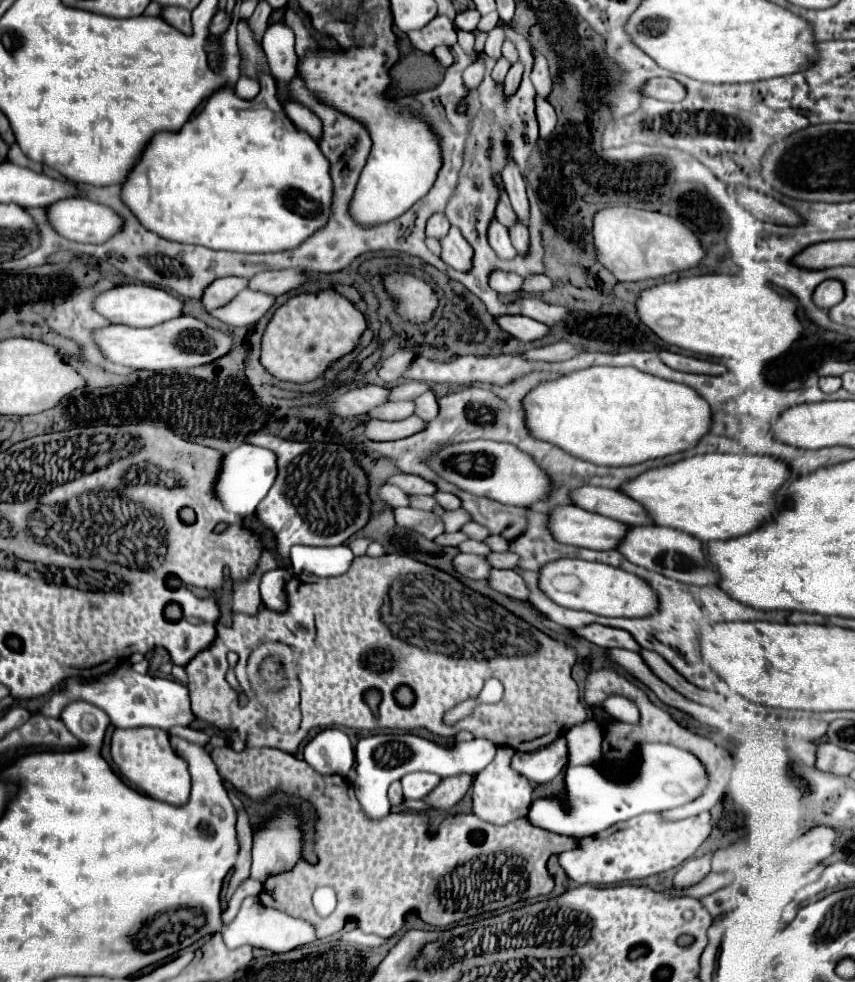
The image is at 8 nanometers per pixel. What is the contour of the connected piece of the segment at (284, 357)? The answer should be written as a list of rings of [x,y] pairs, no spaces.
[[[324,290],[318,294],[300,294],[300,296],[290,298],[284,306],[280,306],[274,312],[272,320],[268,322],[266,332],[262,336],[260,362],[278,380],[288,380],[288,382],[298,382],[298,384],[312,382],[312,380],[320,378],[336,360],[350,354],[358,346],[364,330],[366,330],[364,314],[358,314],[356,306],[350,300],[346,300],[344,296],[340,296],[338,292]]]

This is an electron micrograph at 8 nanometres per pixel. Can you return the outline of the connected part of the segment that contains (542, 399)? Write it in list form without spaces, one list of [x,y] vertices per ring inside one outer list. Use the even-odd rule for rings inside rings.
[[[592,366],[544,382],[524,398],[524,408],[536,438],[600,466],[632,466],[690,450],[712,426],[712,410],[696,390],[628,366]]]

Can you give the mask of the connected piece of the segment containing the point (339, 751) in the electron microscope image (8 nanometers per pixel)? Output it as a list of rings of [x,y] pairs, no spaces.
[[[338,728],[318,732],[304,748],[304,760],[324,775],[346,777],[354,764],[355,754],[349,737]]]

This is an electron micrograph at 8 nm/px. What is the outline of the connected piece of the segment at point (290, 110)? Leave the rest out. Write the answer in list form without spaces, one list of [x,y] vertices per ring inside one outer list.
[[[290,102],[290,104],[286,104],[286,114],[288,114],[288,118],[292,118],[292,122],[296,122],[296,126],[300,130],[306,130],[314,140],[320,138],[320,132],[322,132],[320,126],[322,124],[308,108],[298,106],[296,102]]]

